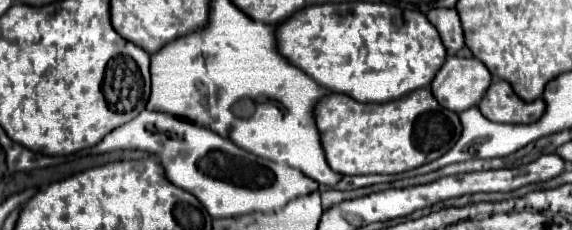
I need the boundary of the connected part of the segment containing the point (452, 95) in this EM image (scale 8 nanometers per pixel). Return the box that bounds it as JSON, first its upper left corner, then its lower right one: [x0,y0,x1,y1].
[430,56,492,112]

